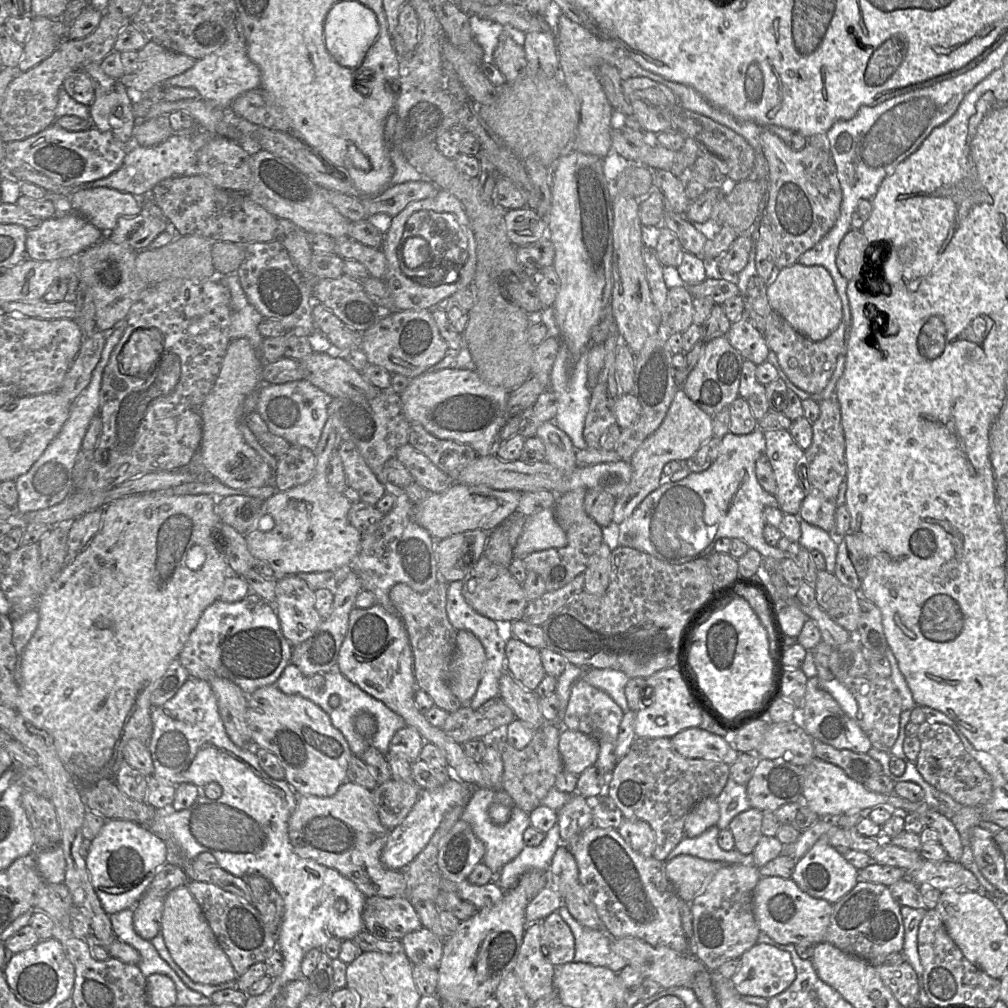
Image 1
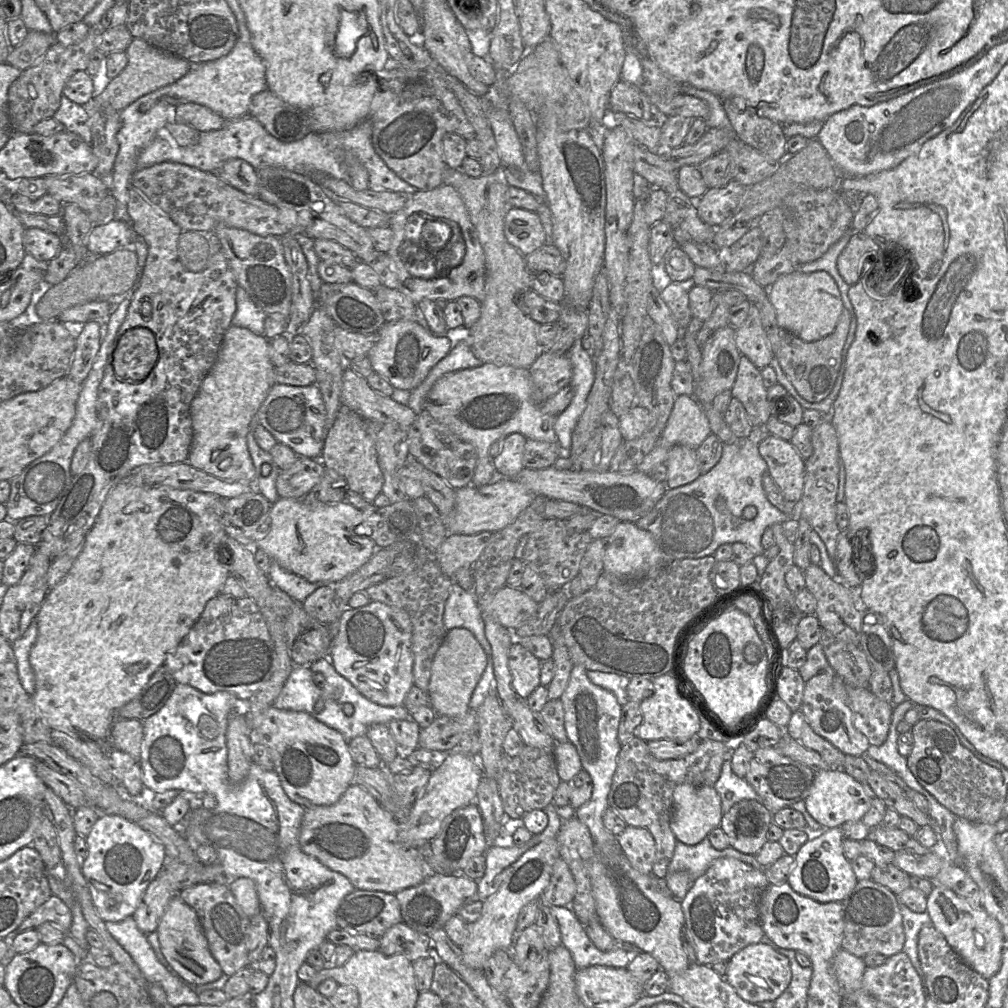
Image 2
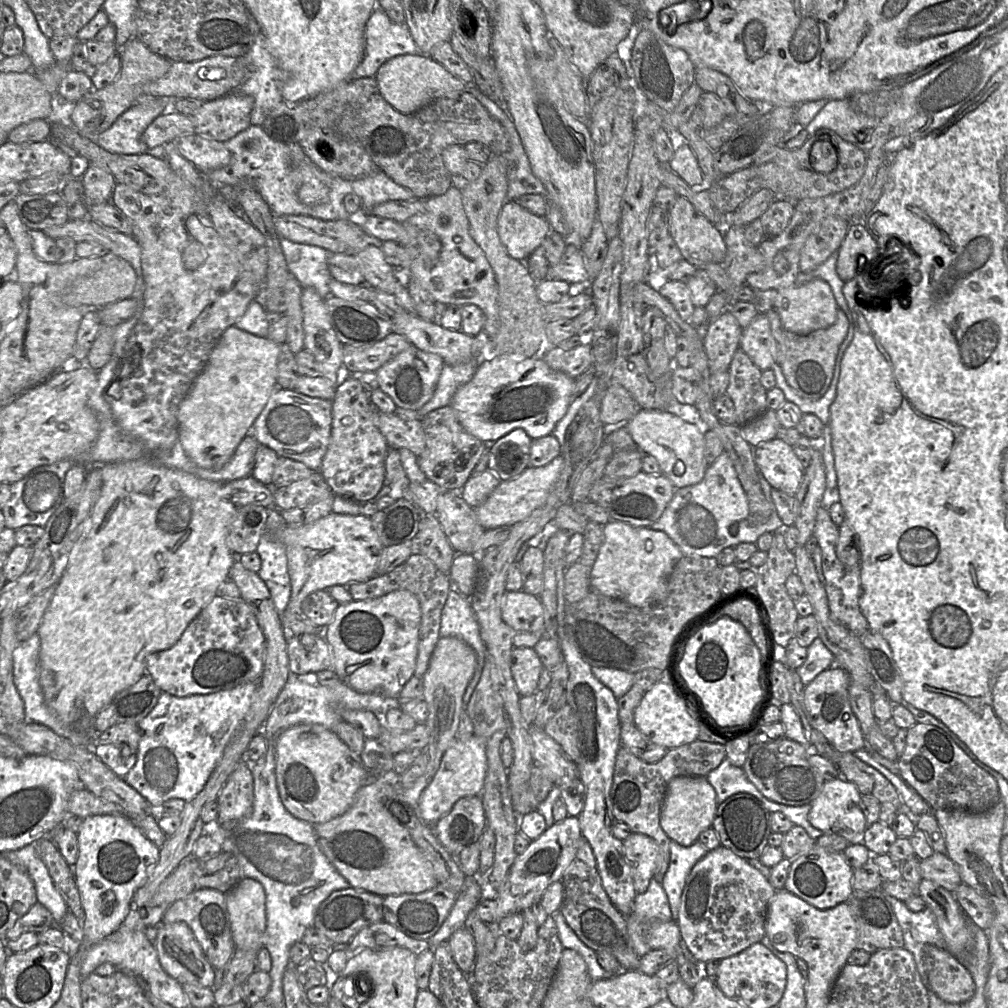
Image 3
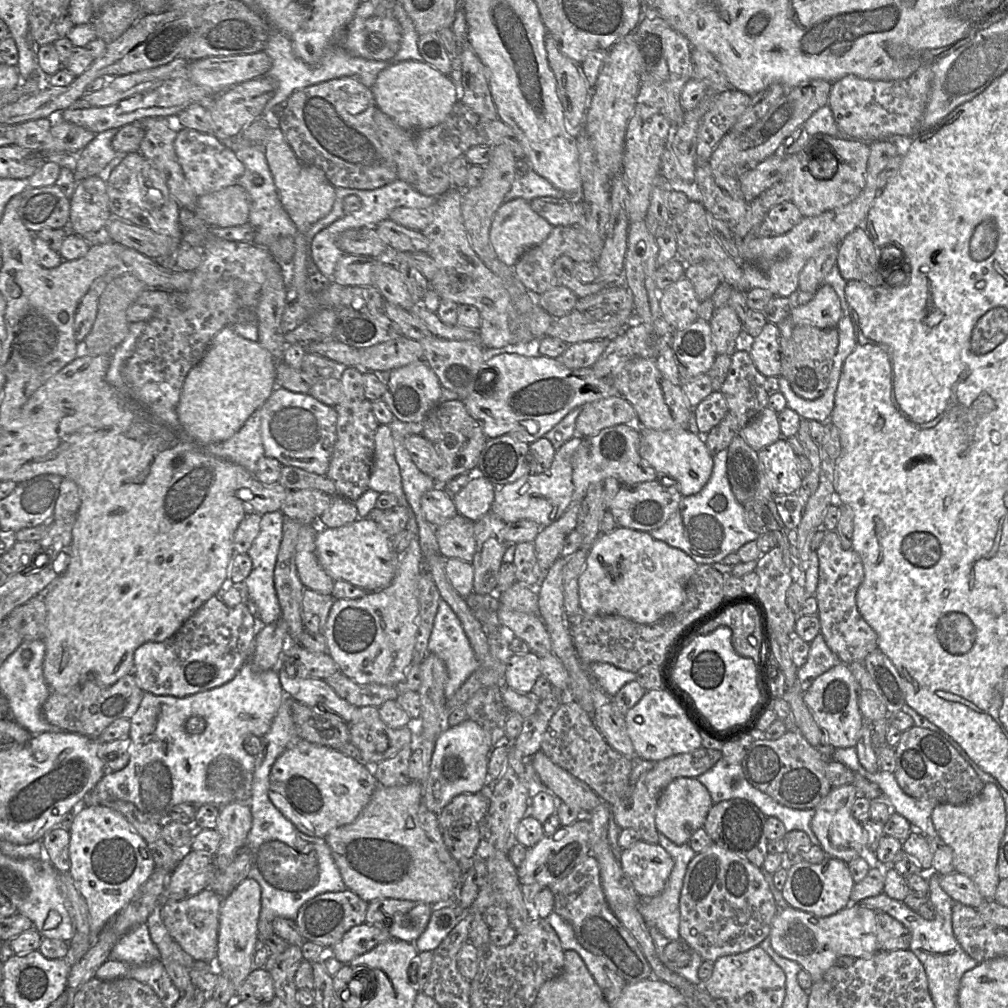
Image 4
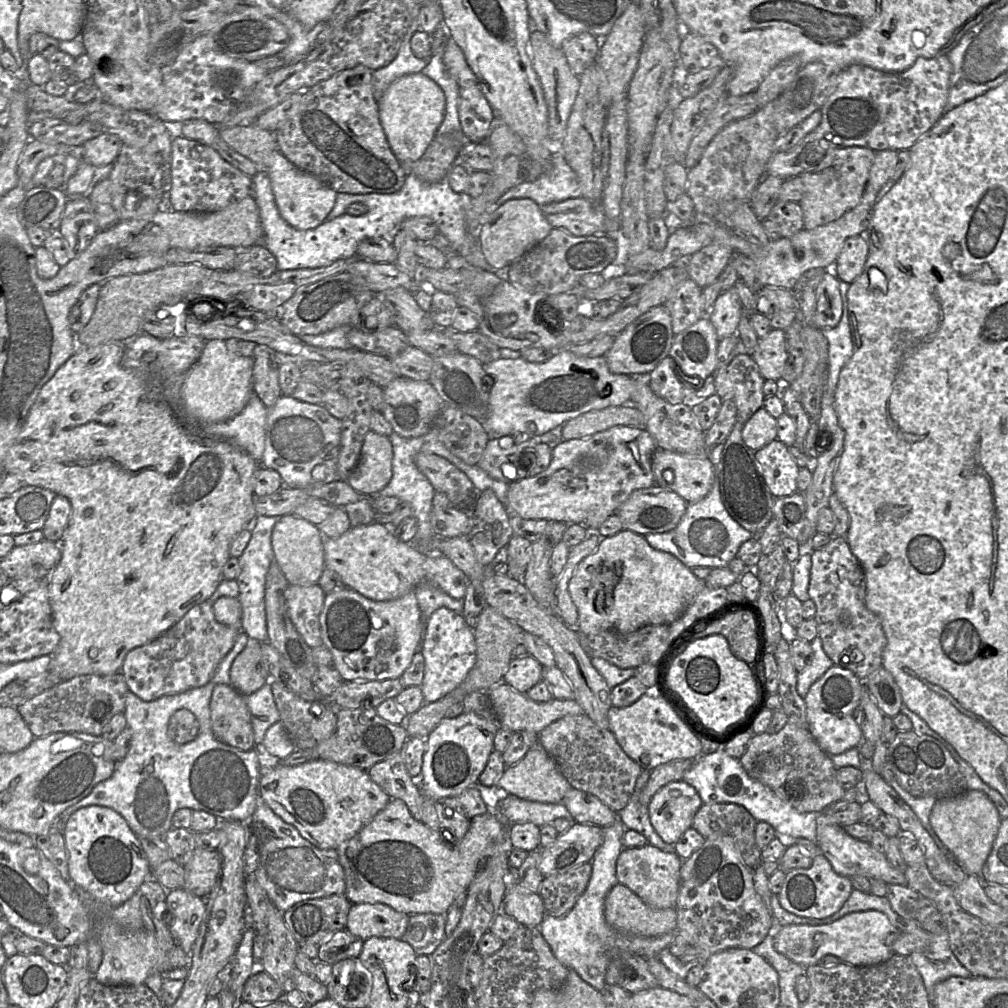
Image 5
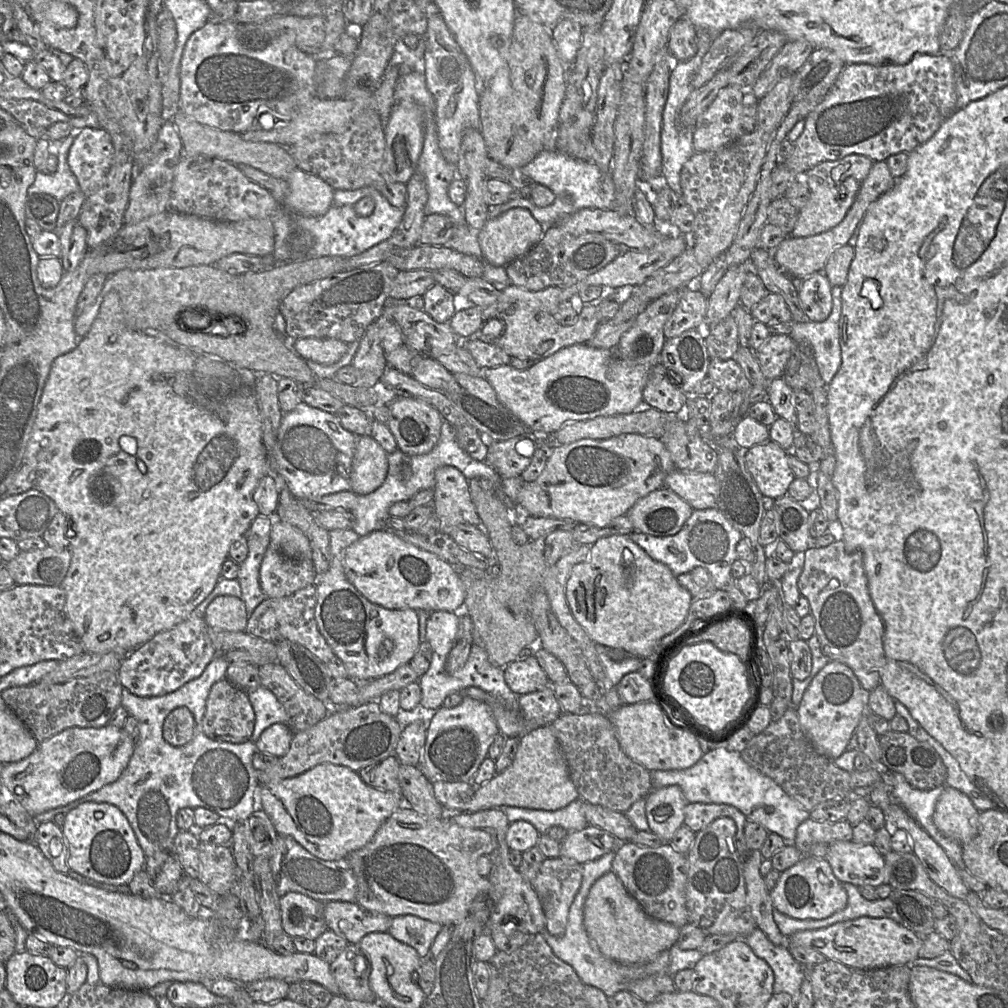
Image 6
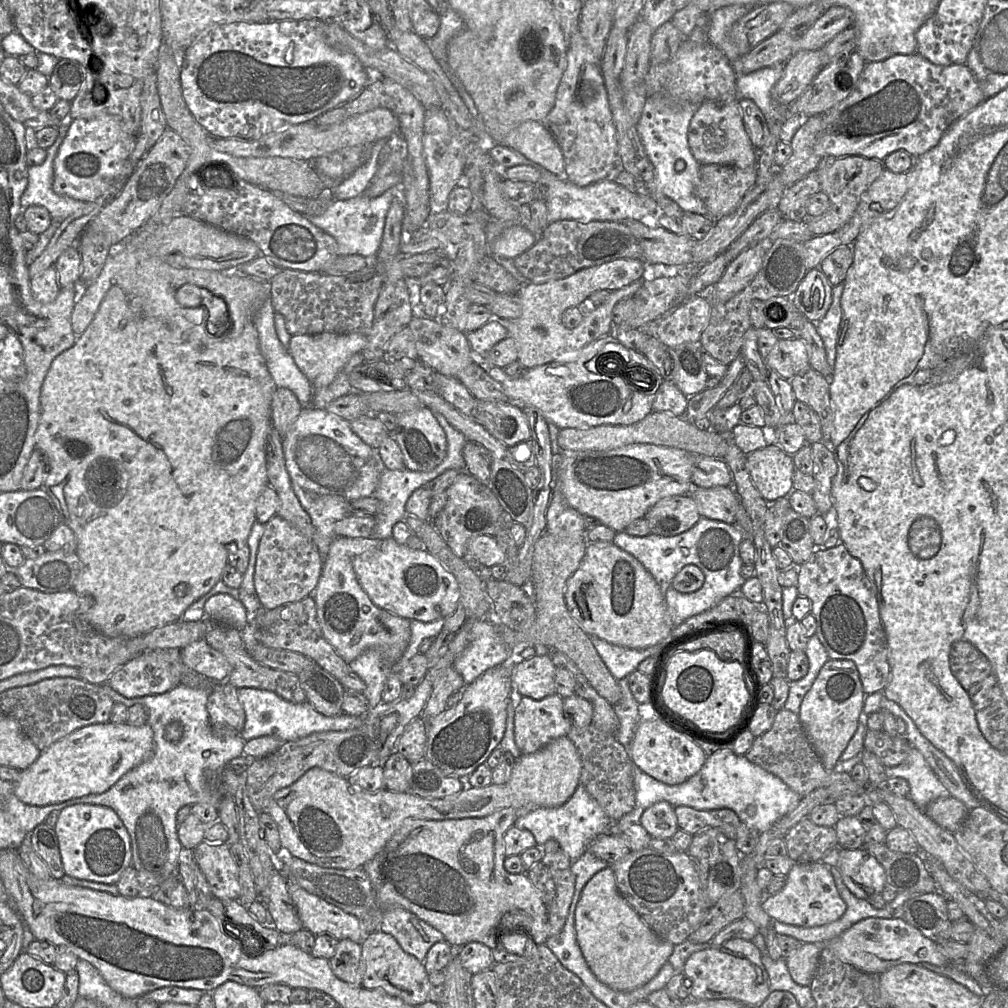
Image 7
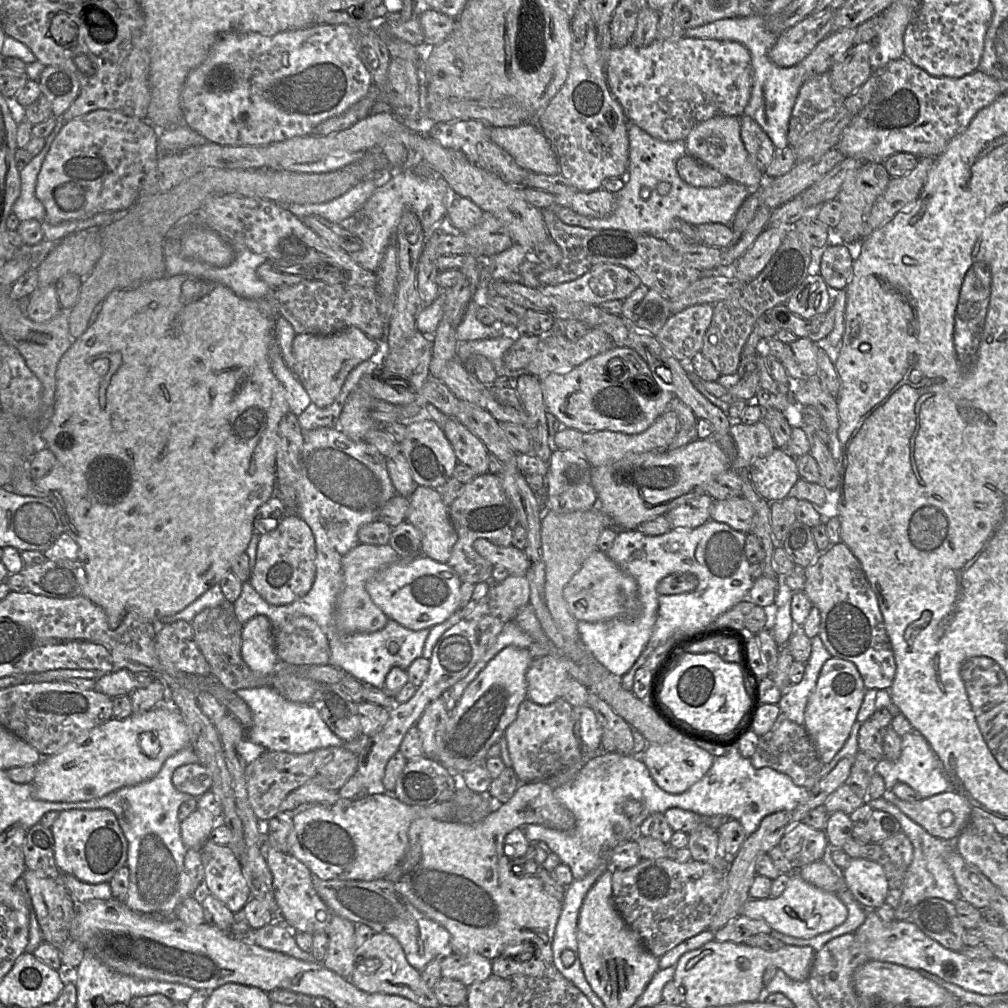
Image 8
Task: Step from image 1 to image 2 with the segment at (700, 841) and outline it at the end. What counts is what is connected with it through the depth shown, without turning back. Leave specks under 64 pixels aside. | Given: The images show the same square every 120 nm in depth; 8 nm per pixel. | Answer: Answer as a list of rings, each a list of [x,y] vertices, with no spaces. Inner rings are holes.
[[[705,837],[696,845],[686,845],[677,840],[674,854],[668,867],[668,874],[686,870],[691,874],[693,880],[703,875],[710,865],[718,858],[732,857],[764,872],[765,867],[761,865],[755,855],[742,853],[732,847],[716,850]]]

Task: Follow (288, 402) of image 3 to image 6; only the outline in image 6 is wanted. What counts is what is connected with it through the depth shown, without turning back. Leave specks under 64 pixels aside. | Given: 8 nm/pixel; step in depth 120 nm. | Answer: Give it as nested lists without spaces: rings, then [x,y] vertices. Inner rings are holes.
[[[301,402],[292,411],[283,413],[282,415],[281,423],[276,436],[275,446],[271,455],[269,456],[269,473],[271,469],[274,469],[279,474],[281,474],[285,478],[288,488],[293,494],[293,496],[299,500],[313,499],[328,494],[338,493],[342,491],[349,491],[351,490],[350,474],[351,474],[352,462],[353,462],[357,439],[358,436],[351,433],[350,431],[347,431],[342,427],[338,417],[336,417],[334,414],[322,411],[320,409],[309,406],[304,402]]]

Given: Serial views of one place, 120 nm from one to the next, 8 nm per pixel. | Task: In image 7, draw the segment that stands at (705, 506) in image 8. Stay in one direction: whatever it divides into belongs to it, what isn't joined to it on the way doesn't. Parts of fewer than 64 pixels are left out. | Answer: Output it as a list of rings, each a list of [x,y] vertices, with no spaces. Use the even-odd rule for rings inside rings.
[[[676,495],[658,501],[644,518],[653,534],[673,537],[691,529],[701,515],[690,495]]]

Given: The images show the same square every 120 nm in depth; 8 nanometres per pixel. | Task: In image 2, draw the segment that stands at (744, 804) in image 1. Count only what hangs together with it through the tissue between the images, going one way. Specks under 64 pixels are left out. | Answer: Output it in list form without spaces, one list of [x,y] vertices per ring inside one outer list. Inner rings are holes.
[[[730,759],[724,761],[719,779],[714,788],[721,799],[722,813],[741,800],[756,800],[761,803],[761,798],[753,787],[744,779],[734,774]]]

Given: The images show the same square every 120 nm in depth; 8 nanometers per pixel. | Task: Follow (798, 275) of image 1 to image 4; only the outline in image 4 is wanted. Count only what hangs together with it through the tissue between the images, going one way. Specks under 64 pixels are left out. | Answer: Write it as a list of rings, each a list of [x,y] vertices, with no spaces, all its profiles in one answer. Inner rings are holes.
[[[822,284],[808,303],[794,307],[790,314],[795,325],[811,325],[819,329],[836,327],[840,317],[839,297],[827,284]]]

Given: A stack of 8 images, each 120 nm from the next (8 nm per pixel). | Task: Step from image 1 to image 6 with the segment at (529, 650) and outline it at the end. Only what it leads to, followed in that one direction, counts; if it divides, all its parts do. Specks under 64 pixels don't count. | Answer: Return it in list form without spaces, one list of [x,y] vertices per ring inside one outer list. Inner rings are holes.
[[[535,655],[516,659],[503,669],[505,682],[518,697],[551,685]]]

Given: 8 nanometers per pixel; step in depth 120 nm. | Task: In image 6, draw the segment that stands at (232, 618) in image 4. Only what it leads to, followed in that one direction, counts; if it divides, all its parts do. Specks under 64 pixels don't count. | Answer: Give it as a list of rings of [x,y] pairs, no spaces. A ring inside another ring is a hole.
[[[190,614],[186,620],[158,633],[129,653],[122,661],[117,675],[122,688],[134,696],[145,698],[162,696],[199,677],[217,654],[204,618]]]

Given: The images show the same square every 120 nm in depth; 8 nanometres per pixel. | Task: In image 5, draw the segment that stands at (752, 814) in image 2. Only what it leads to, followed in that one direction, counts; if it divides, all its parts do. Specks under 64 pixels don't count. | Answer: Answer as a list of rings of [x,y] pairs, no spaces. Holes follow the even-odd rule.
[[[734,803],[703,804],[694,816],[691,828],[705,839],[730,836],[740,853],[741,860],[750,870],[761,863],[761,849],[755,842],[757,821],[743,807]]]

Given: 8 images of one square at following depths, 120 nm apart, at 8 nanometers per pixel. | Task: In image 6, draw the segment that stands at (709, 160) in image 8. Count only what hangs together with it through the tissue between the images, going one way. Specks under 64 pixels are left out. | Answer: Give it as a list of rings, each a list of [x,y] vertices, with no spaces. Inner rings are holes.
[[[730,85],[722,89],[691,131],[695,152],[718,150],[742,136],[745,89]]]

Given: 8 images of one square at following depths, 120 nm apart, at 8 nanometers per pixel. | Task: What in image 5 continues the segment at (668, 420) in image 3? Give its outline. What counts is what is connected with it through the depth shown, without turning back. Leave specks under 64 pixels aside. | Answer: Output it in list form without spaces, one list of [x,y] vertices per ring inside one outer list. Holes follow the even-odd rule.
[[[658,448],[651,466],[655,485],[676,492],[687,503],[703,499],[715,479],[715,466],[708,455],[693,456]]]

